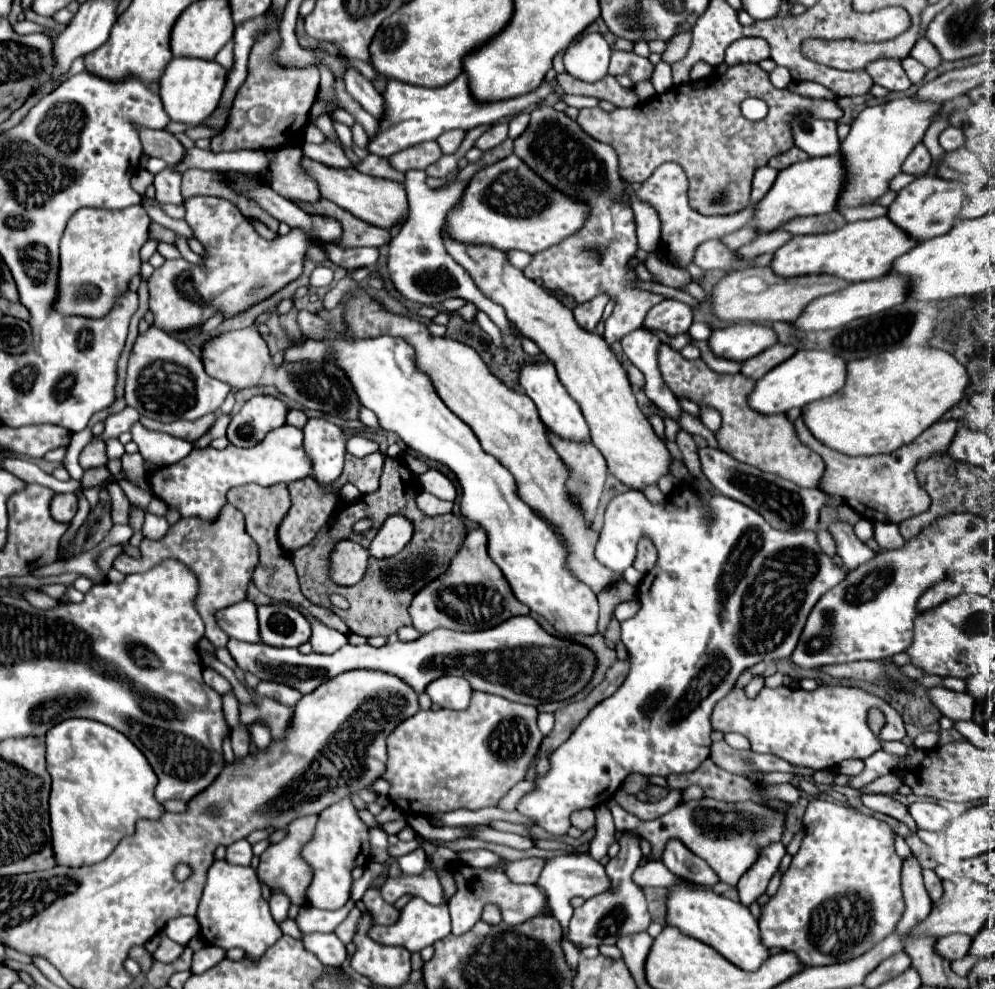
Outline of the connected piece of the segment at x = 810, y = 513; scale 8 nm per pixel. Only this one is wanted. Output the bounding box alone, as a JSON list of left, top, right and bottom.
[697,448,841,530]

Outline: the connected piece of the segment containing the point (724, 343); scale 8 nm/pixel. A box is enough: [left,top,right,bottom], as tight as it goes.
[707,324,777,362]

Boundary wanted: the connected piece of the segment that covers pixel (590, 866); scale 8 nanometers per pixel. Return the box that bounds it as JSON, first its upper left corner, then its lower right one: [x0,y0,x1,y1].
[537,852,609,969]

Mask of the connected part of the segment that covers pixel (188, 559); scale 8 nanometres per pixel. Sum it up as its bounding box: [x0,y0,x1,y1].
[113,504,257,648]

